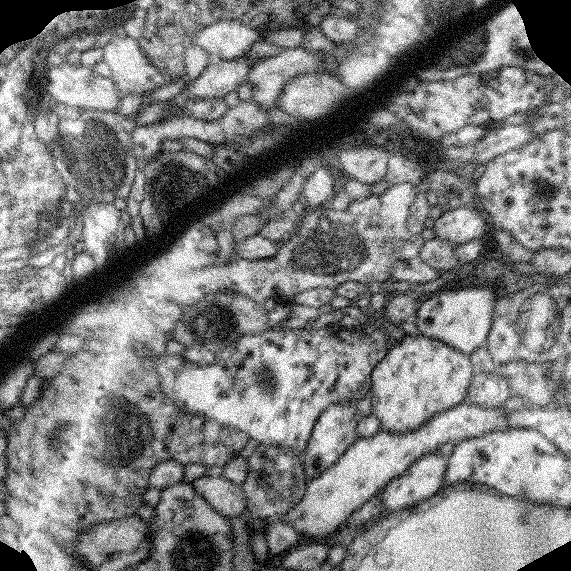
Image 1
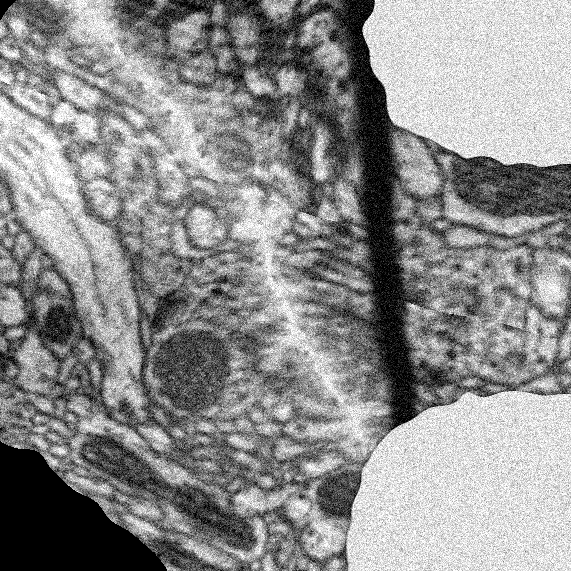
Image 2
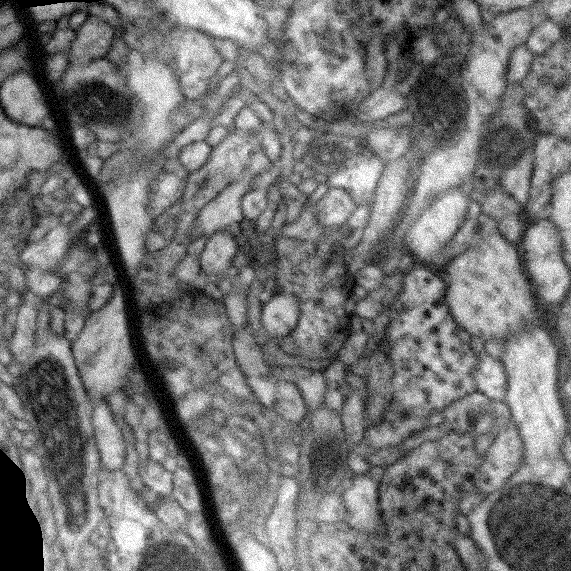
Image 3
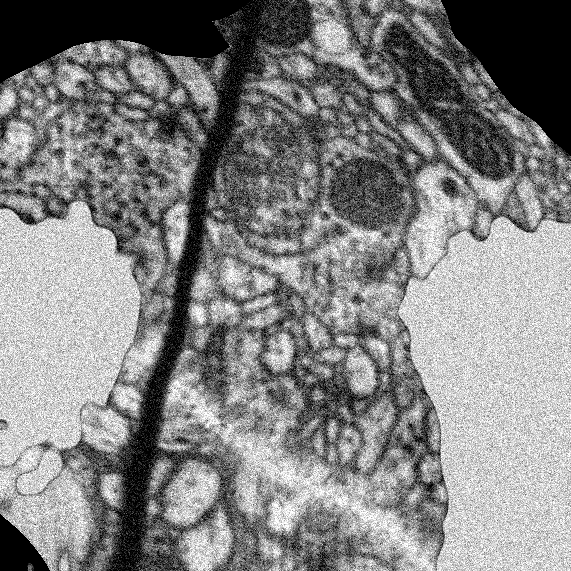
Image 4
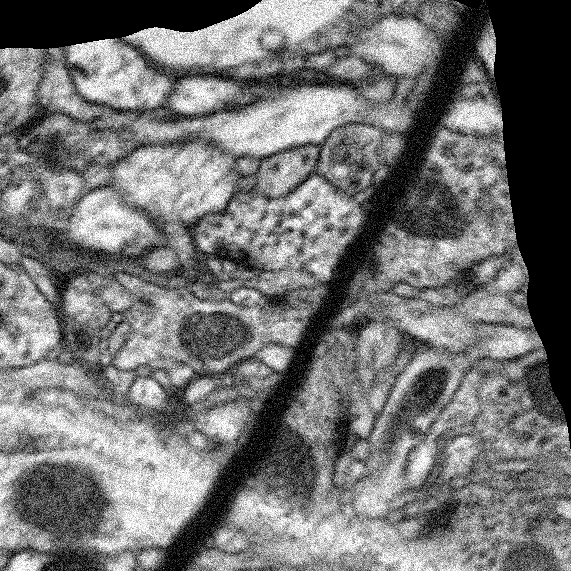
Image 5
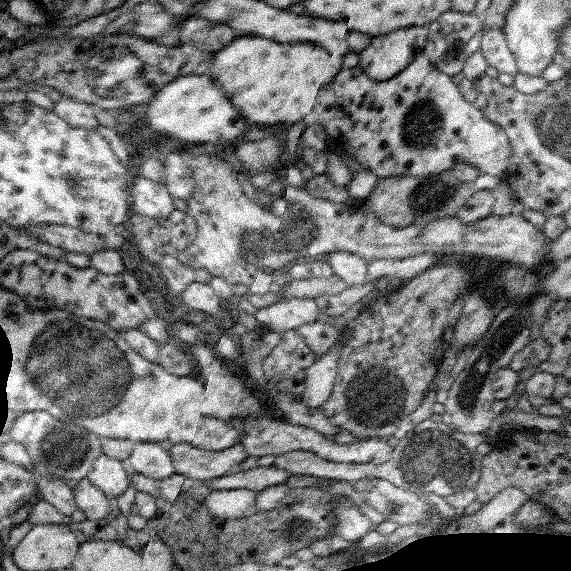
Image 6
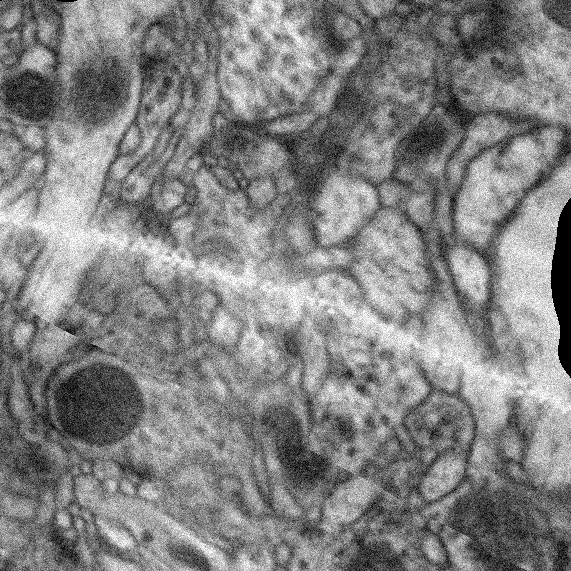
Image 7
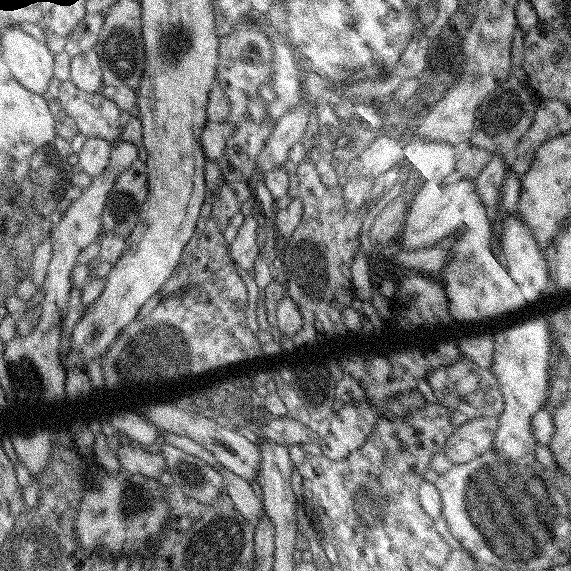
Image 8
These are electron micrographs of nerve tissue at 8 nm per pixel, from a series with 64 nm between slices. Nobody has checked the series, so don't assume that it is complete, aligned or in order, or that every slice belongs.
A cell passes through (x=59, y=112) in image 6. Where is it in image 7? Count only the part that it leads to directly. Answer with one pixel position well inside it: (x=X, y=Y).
(x=326, y=97)

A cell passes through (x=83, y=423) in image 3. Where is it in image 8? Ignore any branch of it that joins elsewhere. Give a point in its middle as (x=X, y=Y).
(x=33, y=381)

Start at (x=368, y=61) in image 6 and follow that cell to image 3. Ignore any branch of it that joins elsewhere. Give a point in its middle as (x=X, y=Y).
(x=492, y=381)

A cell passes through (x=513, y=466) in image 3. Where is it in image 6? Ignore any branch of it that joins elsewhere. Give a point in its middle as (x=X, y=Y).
(x=495, y=48)

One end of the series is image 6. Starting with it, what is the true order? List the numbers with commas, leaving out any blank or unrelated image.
6, 1, 5, 7, 8, 2, 4, 3

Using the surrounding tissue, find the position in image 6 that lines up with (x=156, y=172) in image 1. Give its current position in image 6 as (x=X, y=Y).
(x=385, y=427)

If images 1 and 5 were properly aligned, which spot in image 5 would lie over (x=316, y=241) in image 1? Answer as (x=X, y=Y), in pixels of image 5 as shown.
(x=222, y=349)

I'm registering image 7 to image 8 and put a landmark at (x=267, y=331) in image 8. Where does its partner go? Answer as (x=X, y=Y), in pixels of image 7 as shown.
(x=205, y=343)

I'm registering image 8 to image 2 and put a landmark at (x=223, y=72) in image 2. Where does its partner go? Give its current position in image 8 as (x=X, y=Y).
(x=358, y=220)

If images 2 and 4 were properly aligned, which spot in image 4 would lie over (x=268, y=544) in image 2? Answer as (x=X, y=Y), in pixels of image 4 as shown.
(x=379, y=21)

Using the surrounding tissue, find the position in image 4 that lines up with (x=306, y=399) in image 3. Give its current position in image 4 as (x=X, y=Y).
(x=221, y=296)

